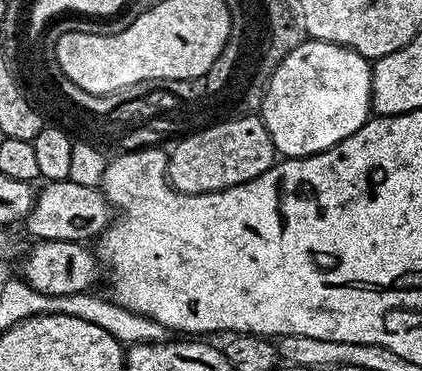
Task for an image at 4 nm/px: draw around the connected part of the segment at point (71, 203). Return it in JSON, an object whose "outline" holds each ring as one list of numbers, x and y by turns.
{"outline":[[50,180,44,185,45,189,38,191,33,198,31,210,26,214,23,227,33,235,34,241,39,240,75,240,89,242,100,237,111,219,111,209,104,192,100,187,81,186,71,180]]}

